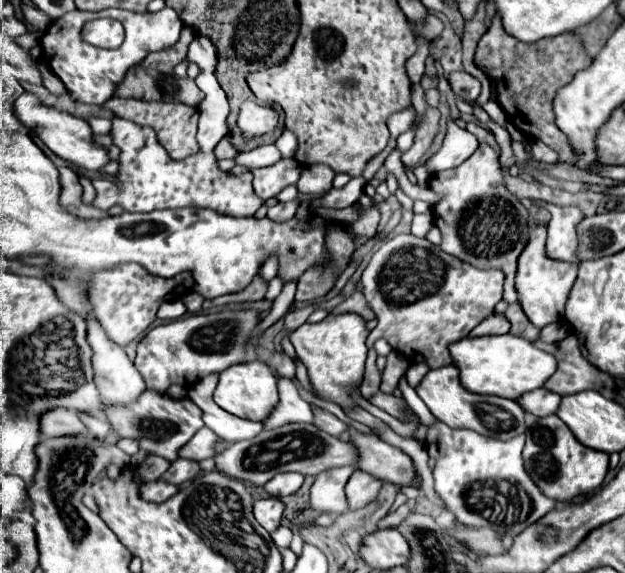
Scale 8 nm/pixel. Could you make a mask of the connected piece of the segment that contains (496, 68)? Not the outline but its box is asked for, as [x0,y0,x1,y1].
[475,17,591,163]

